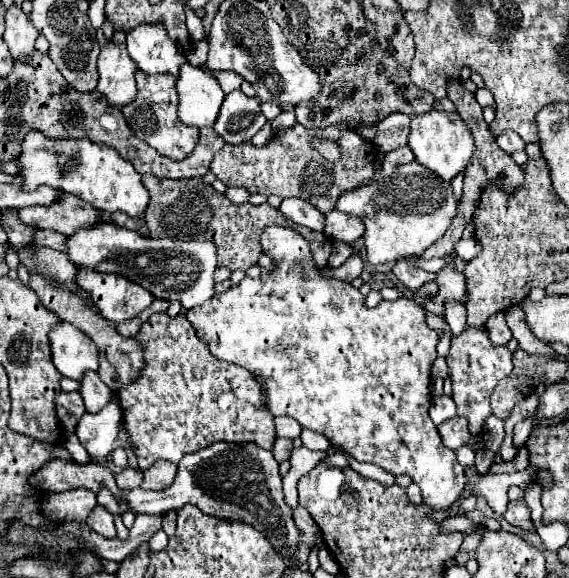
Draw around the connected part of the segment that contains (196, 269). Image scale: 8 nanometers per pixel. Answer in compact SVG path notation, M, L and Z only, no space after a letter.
M103 222L95 228L81 228L69 236L67 254L77 266L121 274L147 288L155 298L181 302L181 306L187 310L201 306L215 294L213 272L217 268L217 244L211 240L151 240L113 222Z

